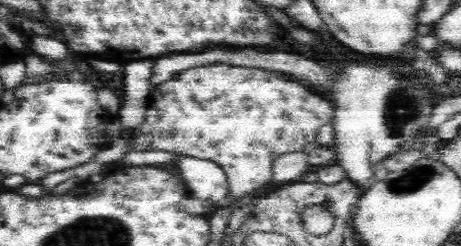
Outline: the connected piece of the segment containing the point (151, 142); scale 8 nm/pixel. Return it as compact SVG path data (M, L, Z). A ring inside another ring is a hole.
M206 64L181 71L173 75L161 85L156 85L149 93L151 97L146 101L145 119L137 127L121 127L121 136L110 143L108 148L101 150L92 161L75 169L63 170L47 174L38 182L50 193L59 183L79 177L81 180L99 181L99 171L104 166L117 164L117 161L130 151L160 149L175 154L189 155L191 158L206 159L218 163L228 179L229 205L239 206L255 189L271 181L273 162L277 156L307 150L317 139L317 131L327 123L333 123L335 105L325 96L309 90L309 85L301 85L299 81L289 79L283 73L257 69L257 67L241 67L232 64Z

